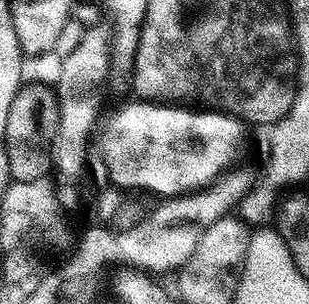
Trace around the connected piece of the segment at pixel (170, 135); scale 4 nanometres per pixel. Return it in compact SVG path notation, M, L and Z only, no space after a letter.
M131 101L110 111L108 115L105 113L94 134L96 150L108 173L108 182L121 191L149 190L152 194L161 194L159 197L164 200L203 191L231 167L228 165L235 160L236 149L244 142L245 123L230 114L207 108L185 108L180 104Z

